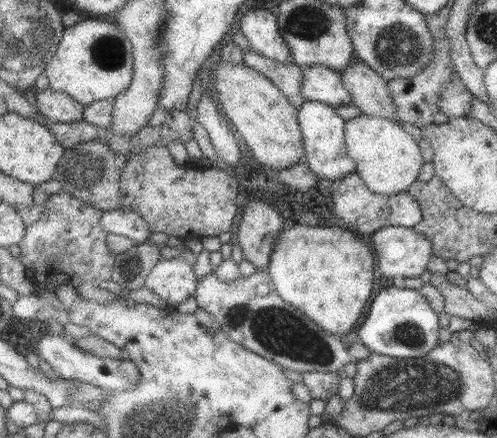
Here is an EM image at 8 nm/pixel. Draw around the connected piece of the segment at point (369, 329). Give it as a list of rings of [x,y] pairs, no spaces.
[[[387,286],[375,296],[365,311],[363,325],[358,330],[361,342],[371,353],[393,358],[411,359],[425,356],[439,340],[439,317],[421,291],[414,288]]]

